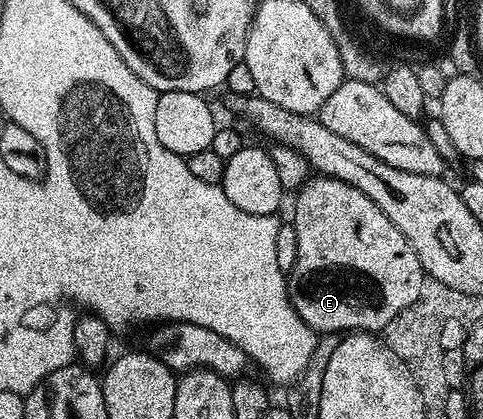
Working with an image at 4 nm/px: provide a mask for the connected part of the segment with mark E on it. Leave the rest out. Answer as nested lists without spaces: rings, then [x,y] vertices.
[[[311,177],[296,195],[297,261],[287,281],[293,309],[324,335],[382,333],[421,294],[425,272],[413,245],[361,189],[345,181]]]

